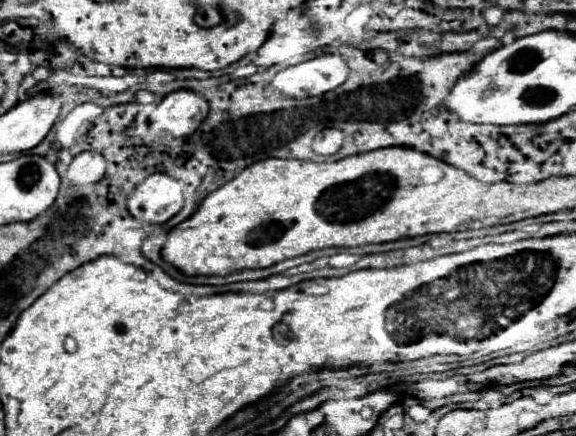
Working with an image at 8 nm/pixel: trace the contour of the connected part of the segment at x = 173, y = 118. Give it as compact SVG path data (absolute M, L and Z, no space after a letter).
M178 89L158 99L150 115L150 125L174 137L182 137L194 133L208 113L210 103L202 95L190 89Z

